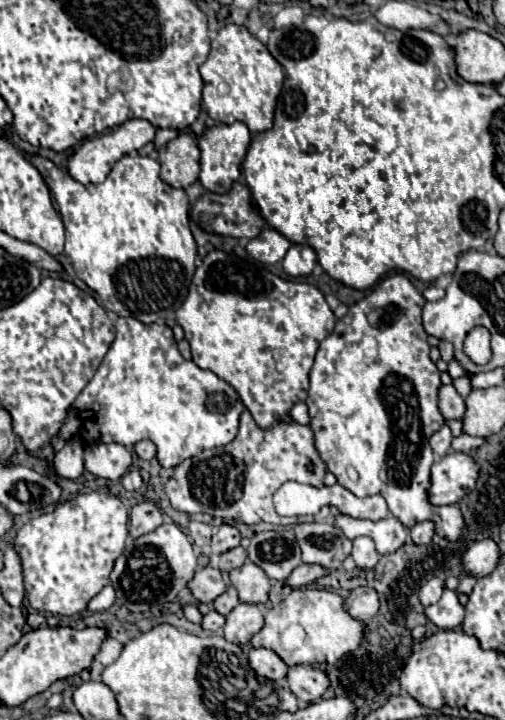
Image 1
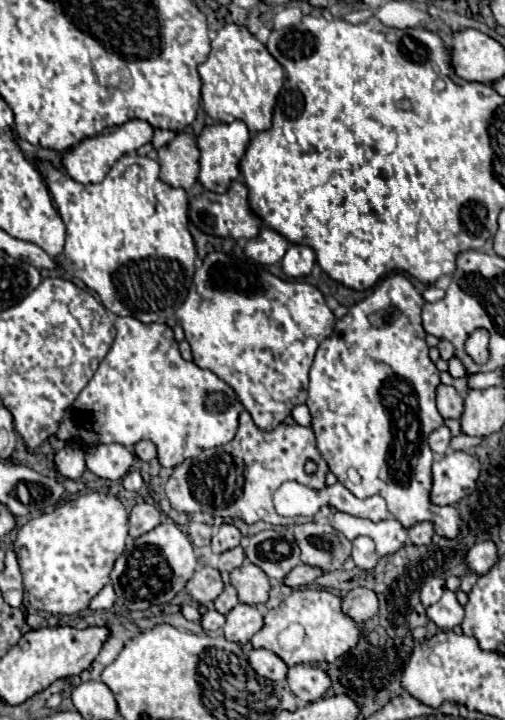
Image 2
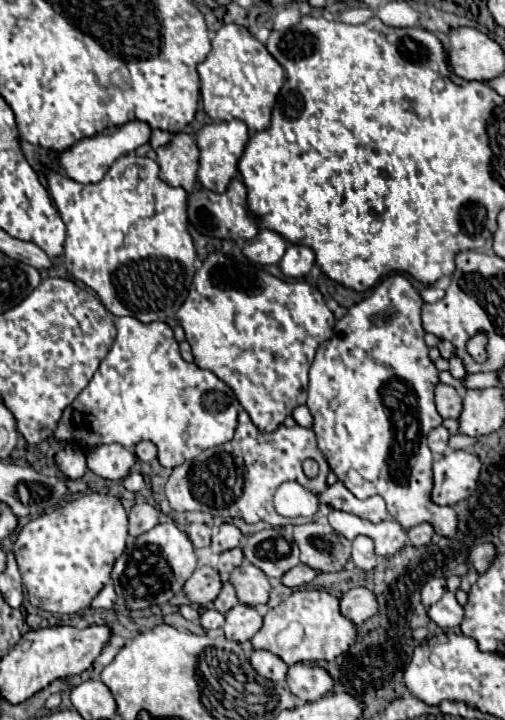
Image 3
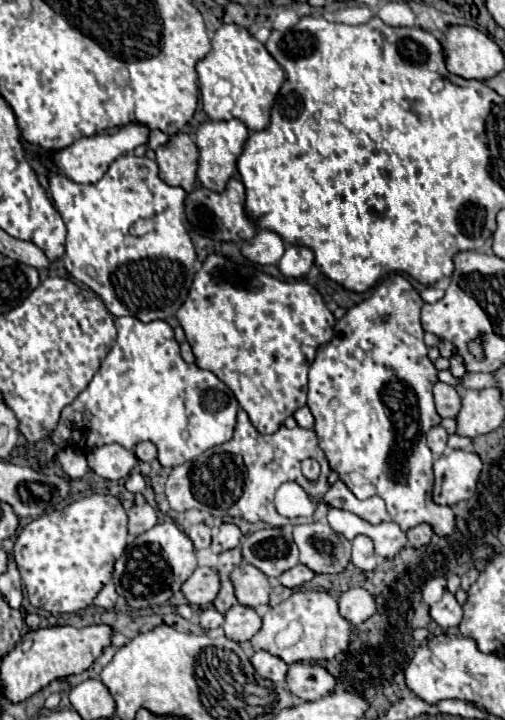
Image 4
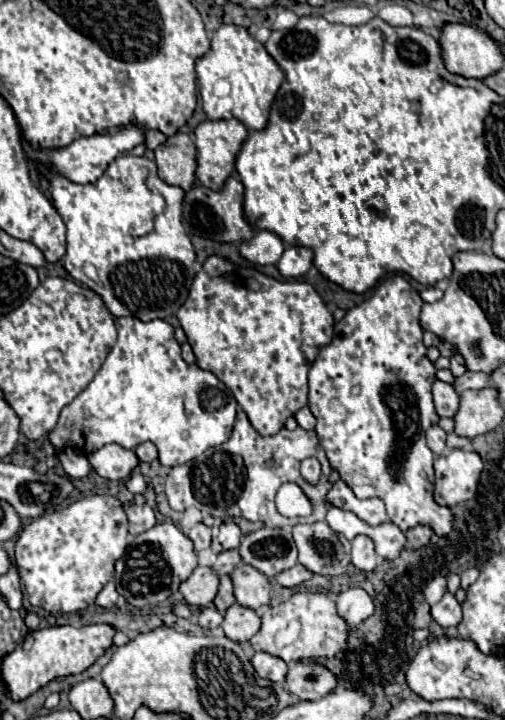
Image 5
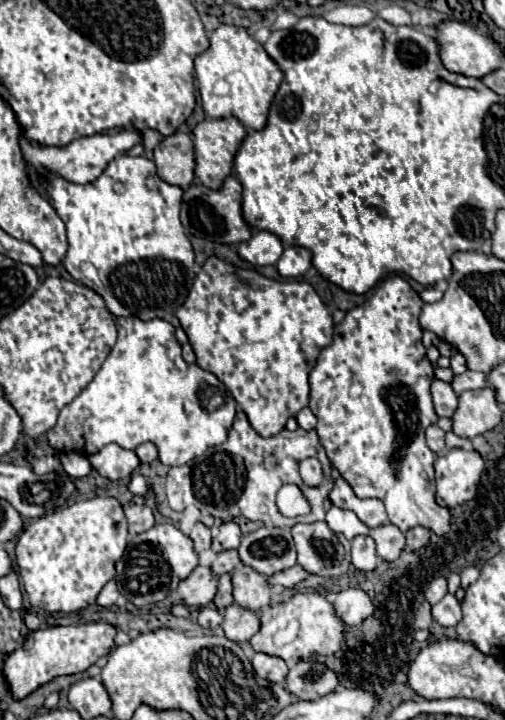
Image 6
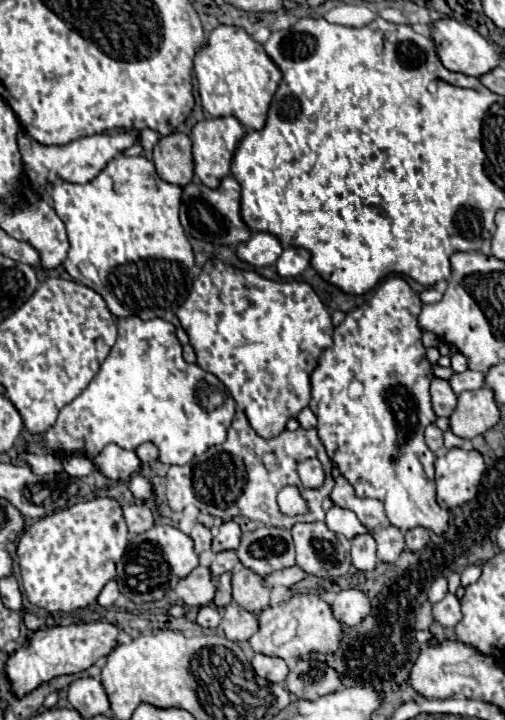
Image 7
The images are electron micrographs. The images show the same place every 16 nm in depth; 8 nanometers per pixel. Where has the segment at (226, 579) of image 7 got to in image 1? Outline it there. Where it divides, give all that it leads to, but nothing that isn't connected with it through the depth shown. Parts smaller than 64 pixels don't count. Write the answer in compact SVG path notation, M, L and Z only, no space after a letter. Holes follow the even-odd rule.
M228 586L228 588L224 590L224 594L220 594L220 596L214 600L214 610L226 616L238 602L240 602L240 600L238 600L236 590L234 590L232 586Z

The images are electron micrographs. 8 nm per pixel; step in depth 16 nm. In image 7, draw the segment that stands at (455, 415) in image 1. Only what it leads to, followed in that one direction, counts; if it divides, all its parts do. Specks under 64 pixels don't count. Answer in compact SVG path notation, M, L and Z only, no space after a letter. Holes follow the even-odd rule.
M432 378L430 396L436 416L450 416L452 408L456 408L456 394L452 392L450 384L442 378Z

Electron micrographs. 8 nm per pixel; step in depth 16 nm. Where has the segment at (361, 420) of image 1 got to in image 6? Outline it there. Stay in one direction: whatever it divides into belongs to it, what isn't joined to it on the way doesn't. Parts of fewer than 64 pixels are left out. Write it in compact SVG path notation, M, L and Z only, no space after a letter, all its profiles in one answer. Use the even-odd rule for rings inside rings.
M390 276L390 278L384 278L376 290L374 290L374 296L368 298L362 306L356 306L354 310L350 310L346 314L346 318L334 328L334 342L332 346L324 348L314 370L310 372L310 410L314 412L314 416L318 418L318 438L332 462L334 468L340 470L342 478L354 488L356 496L358 498L378 498L384 502L386 506L386 514L390 518L390 522L394 526L398 526L402 532L414 528L414 526L426 526L430 530L434 530L438 536L446 534L450 530L450 510L448 508L442 508L436 504L436 488L434 488L434 452L426 446L426 440L424 440L424 430L430 426L430 424L436 424L438 416L434 412L434 406L432 406L432 396L430 396L430 384L434 380L434 366L428 362L426 358L426 348L422 344L422 328L418 324L418 316L420 316L420 310L422 310L422 300L420 296L410 288L410 284L400 278L400 276ZM358 382L362 386L362 394L360 396L352 396L350 394L350 386Z

